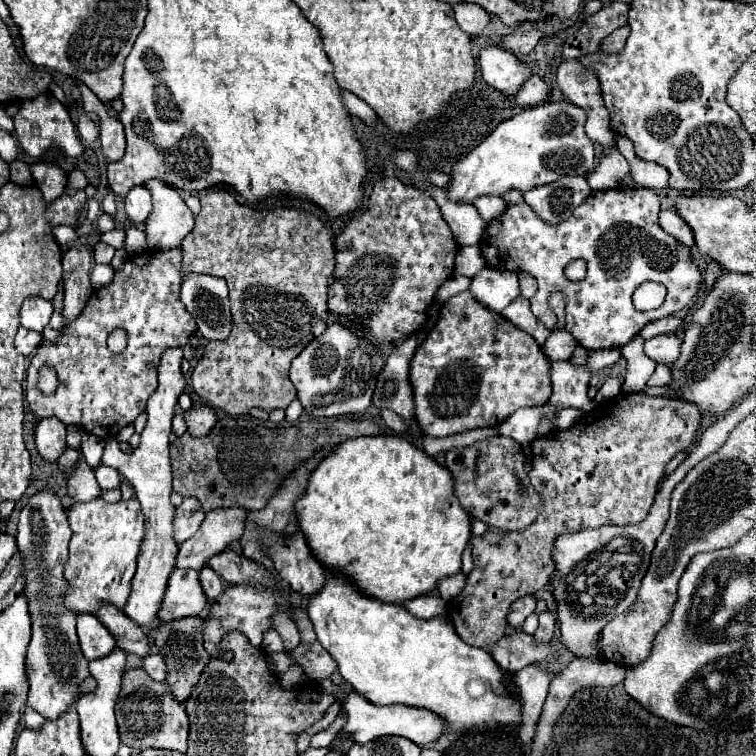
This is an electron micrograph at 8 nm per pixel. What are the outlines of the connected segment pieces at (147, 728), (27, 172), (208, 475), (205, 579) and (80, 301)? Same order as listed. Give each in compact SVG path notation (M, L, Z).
M125 669L121 691L115 705L117 727L121 735L121 743L129 745L131 749L175 749L185 753L187 751L187 737L189 737L189 719L185 713L185 705L179 703L171 693L167 683L149 681L149 675L141 669Z
M13 161L11 163L11 181L21 185L21 187L27 187L33 183L33 177L31 177L31 169L27 163L23 161Z
M223 417L205 437L183 433L171 443L173 491L183 497L195 497L205 511L217 507L239 505L249 511L259 511L275 495L277 485L313 451L331 445L337 447L359 435L379 435L381 429L369 419L311 419L297 421L291 427L263 427L247 417Z
M203 567L199 571L199 581L201 581L201 587L203 587L203 591L205 591L205 595L207 595L209 601L215 601L223 593L221 579L219 579L219 575L213 569Z
M71 247L63 257L63 329L45 329L43 337L51 343L59 341L59 337L65 333L65 327L75 321L85 307L87 299L93 293L89 271L91 271L91 249L85 247Z

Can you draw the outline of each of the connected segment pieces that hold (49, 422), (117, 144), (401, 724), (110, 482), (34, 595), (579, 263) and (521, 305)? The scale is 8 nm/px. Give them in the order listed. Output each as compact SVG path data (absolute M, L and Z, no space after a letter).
M55 417L39 419L35 423L35 445L45 461L57 461L67 449L65 425L61 421L55 421Z
M91 108L90 112L95 112L100 119L99 139L103 145L103 153L109 161L119 161L125 153L125 133L120 120L109 117L107 109Z
M359 693L347 695L347 699L343 701L343 711L347 713L347 723L343 725L341 733L359 745L365 745L365 743L369 743L377 737L385 737L385 735L399 735L399 737L411 739L417 745L425 745L425 743L437 741L445 729L445 721L441 721L441 717L433 715L427 709L405 707L405 705L381 707L381 705L373 705L371 701L365 701L365 697L361 697Z
M100 465L95 469L95 477L102 491L119 489L120 478L116 470L111 467Z
M41 489L27 501L19 517L17 539L19 551L25 561L25 597L29 601L29 611L33 619L33 637L27 651L27 661L31 665L27 705L41 713L45 719L57 719L79 697L81 681L89 677L89 661L79 647L79 639L75 633L75 615L65 607L65 601L61 597L65 589L63 565L67 561L71 527L61 499L55 495L53 489Z
M577 259L577 261L573 261L573 263L569 263L566 266L565 276L569 281L583 281L585 279L585 271L587 271L585 261L583 259Z
M517 297L513 303L509 303L509 307L503 309L503 317L511 321L515 327L527 331L539 345L543 345L551 333L545 325L537 321L537 317L533 317L529 301L525 297Z

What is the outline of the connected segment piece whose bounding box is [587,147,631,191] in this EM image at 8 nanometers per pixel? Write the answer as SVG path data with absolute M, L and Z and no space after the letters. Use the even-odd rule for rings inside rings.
M617 147L611 149L611 153L603 155L601 163L595 167L595 171L587 177L587 183L593 191L603 191L609 187L617 187L617 183L629 173L627 159L617 151Z

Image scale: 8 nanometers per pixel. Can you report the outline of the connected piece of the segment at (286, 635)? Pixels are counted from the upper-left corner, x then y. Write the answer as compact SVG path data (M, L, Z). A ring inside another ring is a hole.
M279 613L279 615L273 617L273 629L279 631L287 651L293 651L299 645L297 625L293 625L293 621L289 621L289 617L285 617L285 613Z

